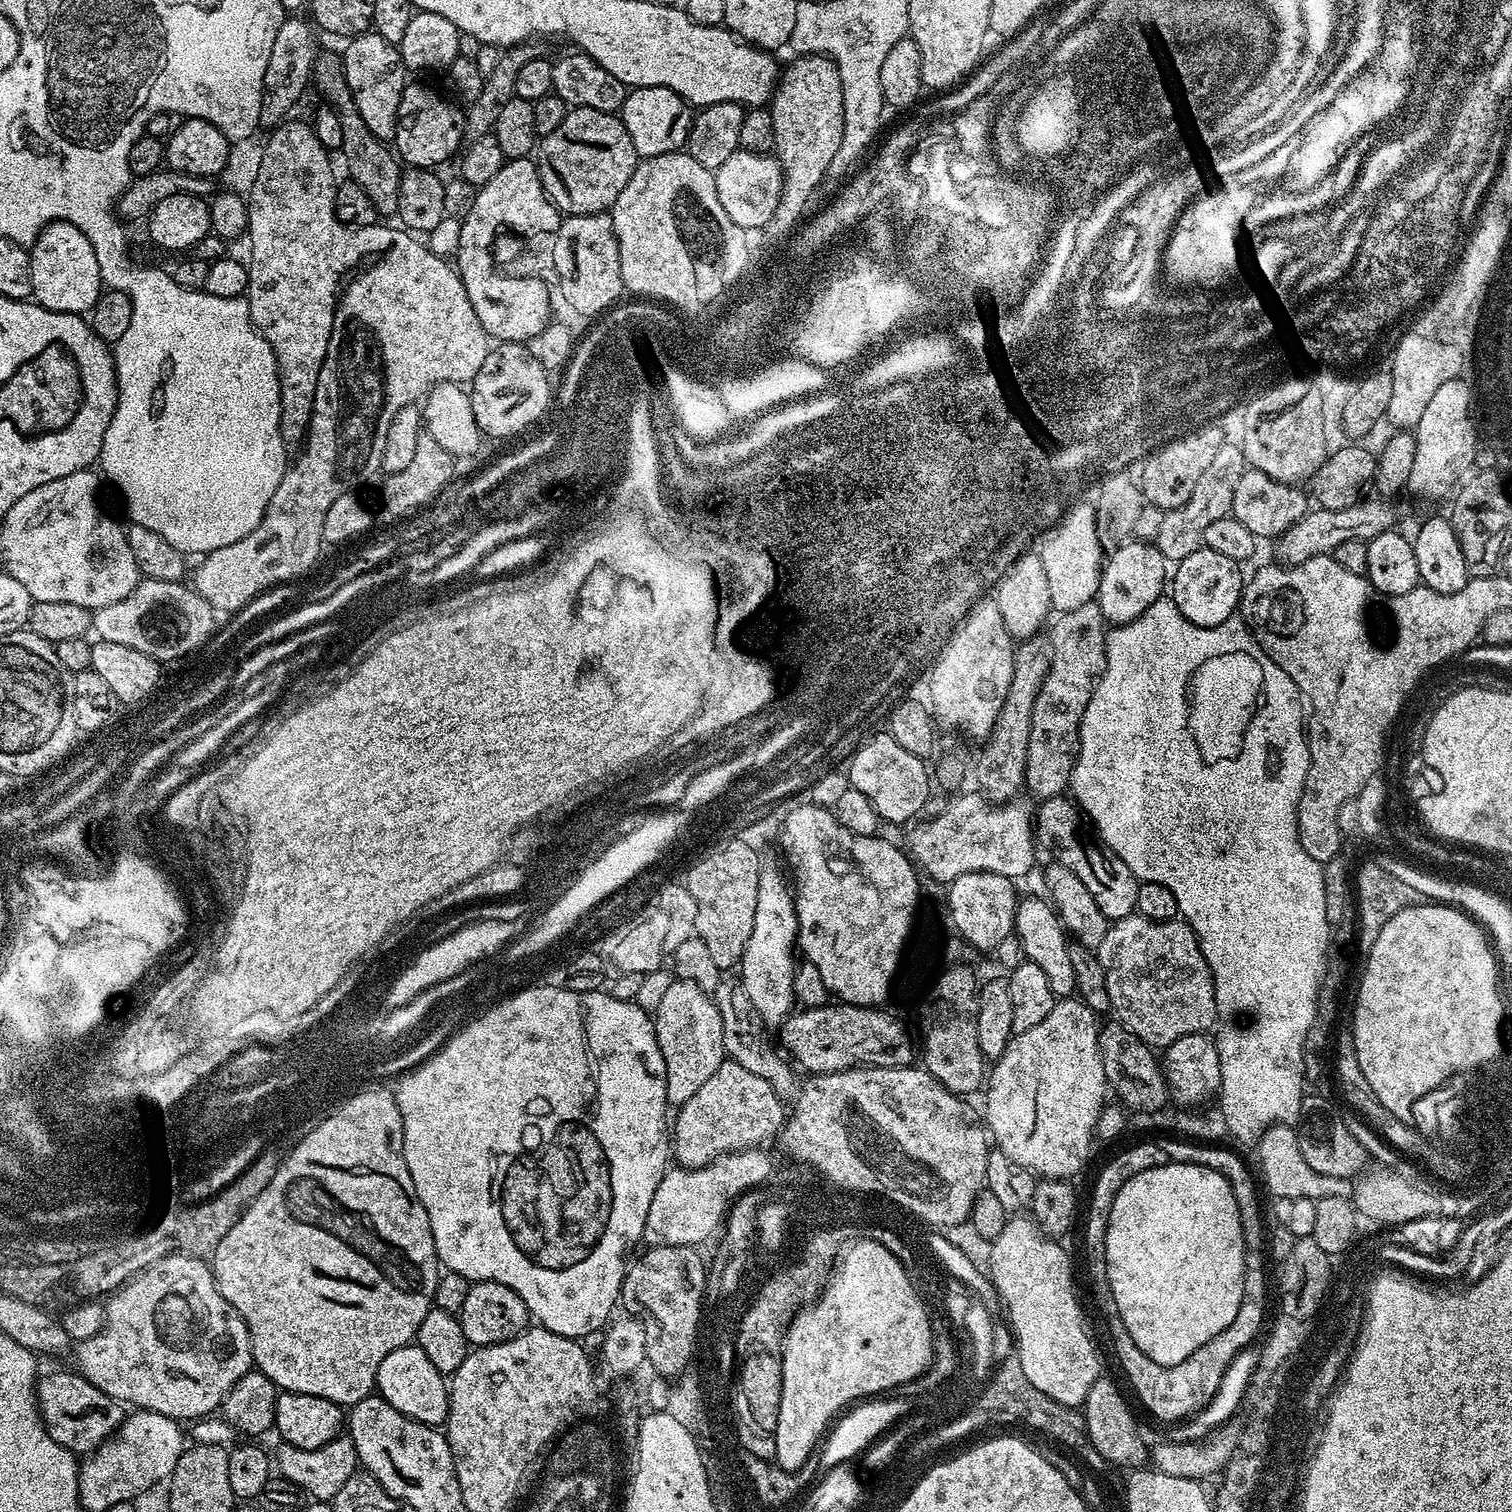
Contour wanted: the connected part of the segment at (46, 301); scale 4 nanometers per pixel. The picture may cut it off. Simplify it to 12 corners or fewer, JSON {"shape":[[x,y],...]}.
{"shape":[[56,220],[30,246],[32,296],[91,313],[102,293],[94,246]]}

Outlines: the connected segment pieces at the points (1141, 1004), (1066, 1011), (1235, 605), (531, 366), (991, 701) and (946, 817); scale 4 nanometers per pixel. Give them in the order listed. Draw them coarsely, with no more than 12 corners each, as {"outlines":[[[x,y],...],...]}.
{"outlines":[[[1183,919],[1111,921],[1094,951],[1115,1019],[1163,1050],[1217,1023]],[[1057,999],[991,1065],[987,1131],[1065,1181],[1106,1105],[1097,1013]],[[1193,547],[1170,576],[1170,599],[1213,628],[1240,606],[1237,561]],[[502,342],[470,381],[485,437],[543,418],[554,388],[527,343]],[[980,605],[932,671],[947,725],[988,739],[1014,638]],[[976,792],[915,825],[911,859],[941,886],[1035,866],[1033,805]]]}

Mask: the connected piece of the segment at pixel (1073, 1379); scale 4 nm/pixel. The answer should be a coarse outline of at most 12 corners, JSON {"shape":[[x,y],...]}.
{"shape":[[1013,1215],[988,1264],[1030,1383],[1079,1409],[1101,1379],[1059,1239]]}

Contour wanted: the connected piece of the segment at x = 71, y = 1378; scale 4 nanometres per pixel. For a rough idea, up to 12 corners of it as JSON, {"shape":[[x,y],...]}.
{"shape":[[79,1371],[41,1375],[44,1427],[73,1454],[119,1432],[126,1408]]}

